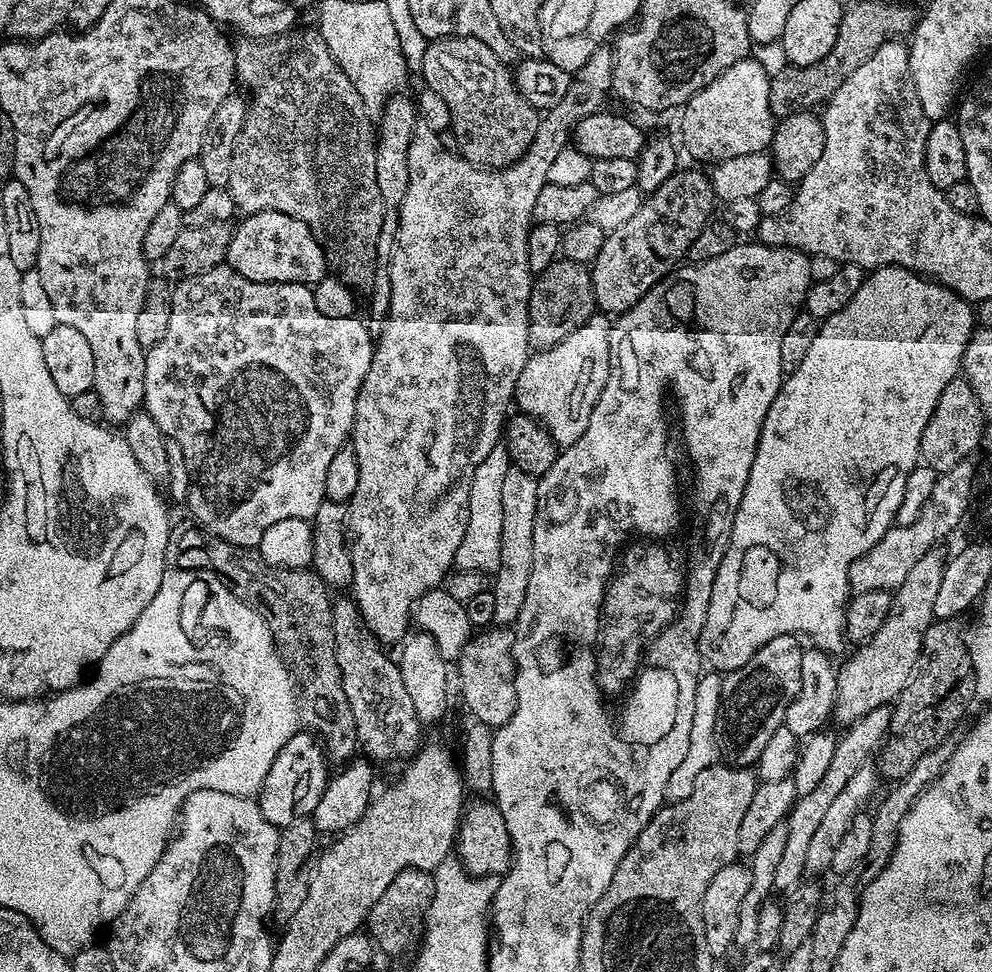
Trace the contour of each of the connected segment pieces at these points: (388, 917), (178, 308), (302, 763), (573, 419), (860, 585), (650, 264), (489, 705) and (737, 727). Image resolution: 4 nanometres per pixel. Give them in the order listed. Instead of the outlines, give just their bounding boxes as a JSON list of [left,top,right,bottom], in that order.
[[366,868,434,956],[143,266,374,549],[258,730,330,829],[514,314,613,449],[848,459,976,593],[590,168,716,318],[460,636,516,730],[716,634,806,768]]

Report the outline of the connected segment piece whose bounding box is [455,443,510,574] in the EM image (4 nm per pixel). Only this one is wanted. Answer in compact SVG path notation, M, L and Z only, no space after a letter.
M498 443L494 450L490 450L490 454L486 454L486 458L482 458L482 466L474 470L468 503L468 525L462 538L462 546L458 546L456 568L492 574L499 566L502 554L502 482L506 482L509 467L507 447Z

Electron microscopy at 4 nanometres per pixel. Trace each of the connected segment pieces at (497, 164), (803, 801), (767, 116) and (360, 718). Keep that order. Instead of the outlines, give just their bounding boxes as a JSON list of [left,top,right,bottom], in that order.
[[419,35,541,168],[773,706,892,894],[680,56,776,163],[332,598,422,761]]

